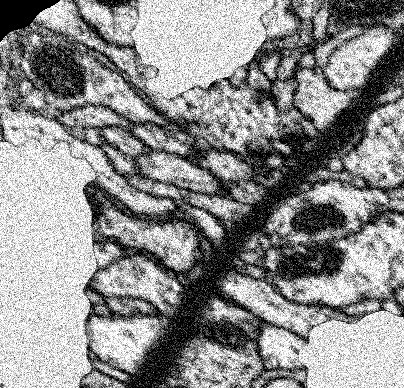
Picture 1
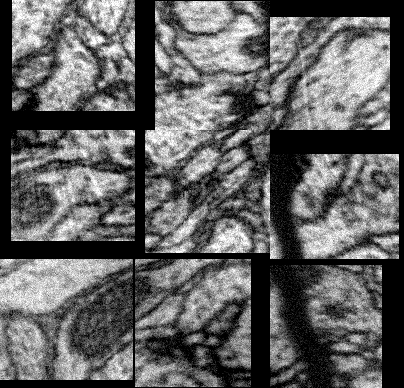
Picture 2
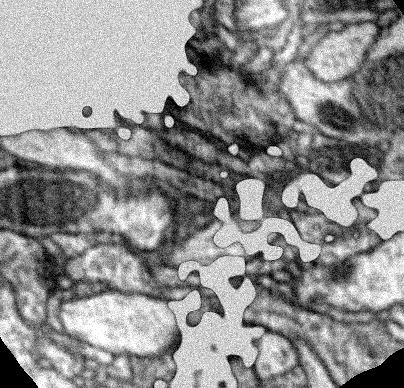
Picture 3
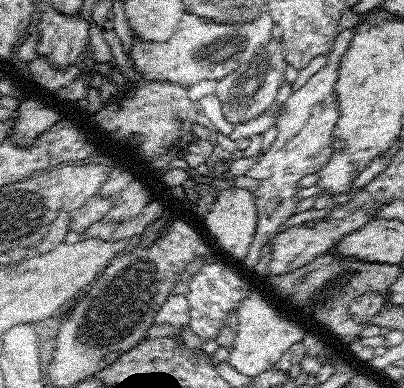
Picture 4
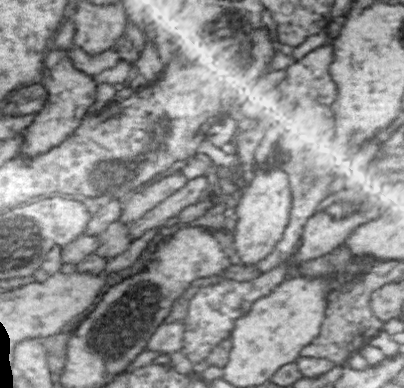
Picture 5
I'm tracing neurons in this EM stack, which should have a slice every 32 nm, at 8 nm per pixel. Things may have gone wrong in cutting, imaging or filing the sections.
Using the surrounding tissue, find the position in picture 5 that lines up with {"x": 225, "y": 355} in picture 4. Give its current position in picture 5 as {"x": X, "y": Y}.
{"x": 216, "y": 370}

